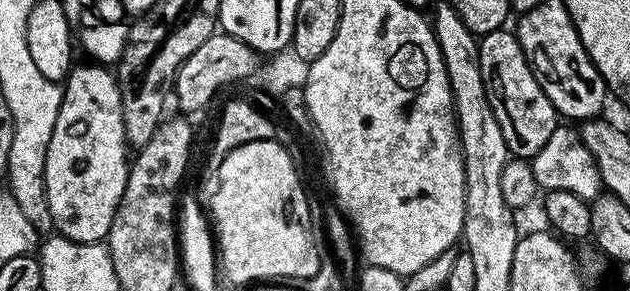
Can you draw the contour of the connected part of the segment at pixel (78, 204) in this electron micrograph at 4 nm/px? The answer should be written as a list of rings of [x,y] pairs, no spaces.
[[[87,63],[84,66],[75,65],[64,83],[62,107],[56,117],[56,126],[52,128],[43,178],[46,181],[48,208],[51,209],[57,233],[72,241],[101,243],[109,235],[116,208],[124,196],[130,162],[128,154],[126,158],[128,143],[117,77],[103,65]]]

